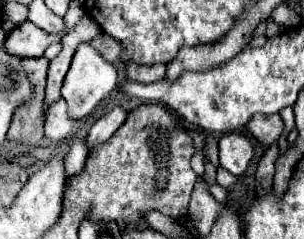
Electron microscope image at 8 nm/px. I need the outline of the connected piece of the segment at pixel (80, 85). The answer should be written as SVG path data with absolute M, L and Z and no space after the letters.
M90 43L80 45L78 51L76 51L76 55L74 55L74 59L72 59L70 71L68 71L64 87L62 87L62 97L68 103L68 115L70 115L70 119L78 121L78 119L86 117L104 97L108 97L108 93L116 87L116 83L118 83L116 67L112 63L108 63L98 51L94 51L90 47Z

